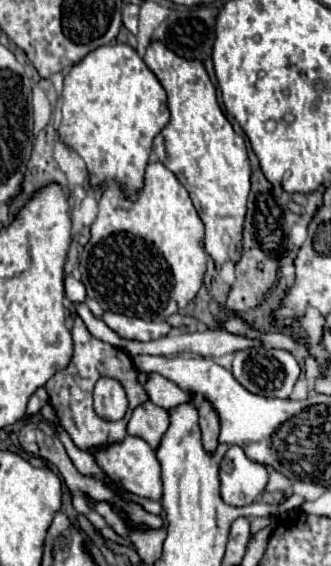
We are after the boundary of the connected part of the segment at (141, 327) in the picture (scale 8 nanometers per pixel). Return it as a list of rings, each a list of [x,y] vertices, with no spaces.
[[[104,312],[102,320],[116,332],[122,334],[122,338],[130,340],[158,340],[164,338],[172,332],[172,326],[168,322],[152,322],[152,320],[142,320],[142,318],[130,318],[114,312]]]

